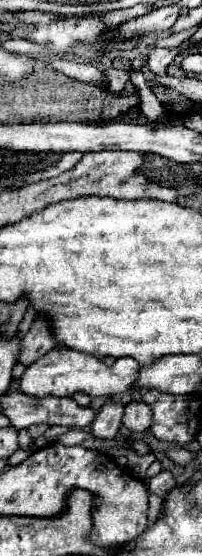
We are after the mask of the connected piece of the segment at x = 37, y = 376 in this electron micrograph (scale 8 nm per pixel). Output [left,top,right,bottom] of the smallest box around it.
[19,346,141,398]

